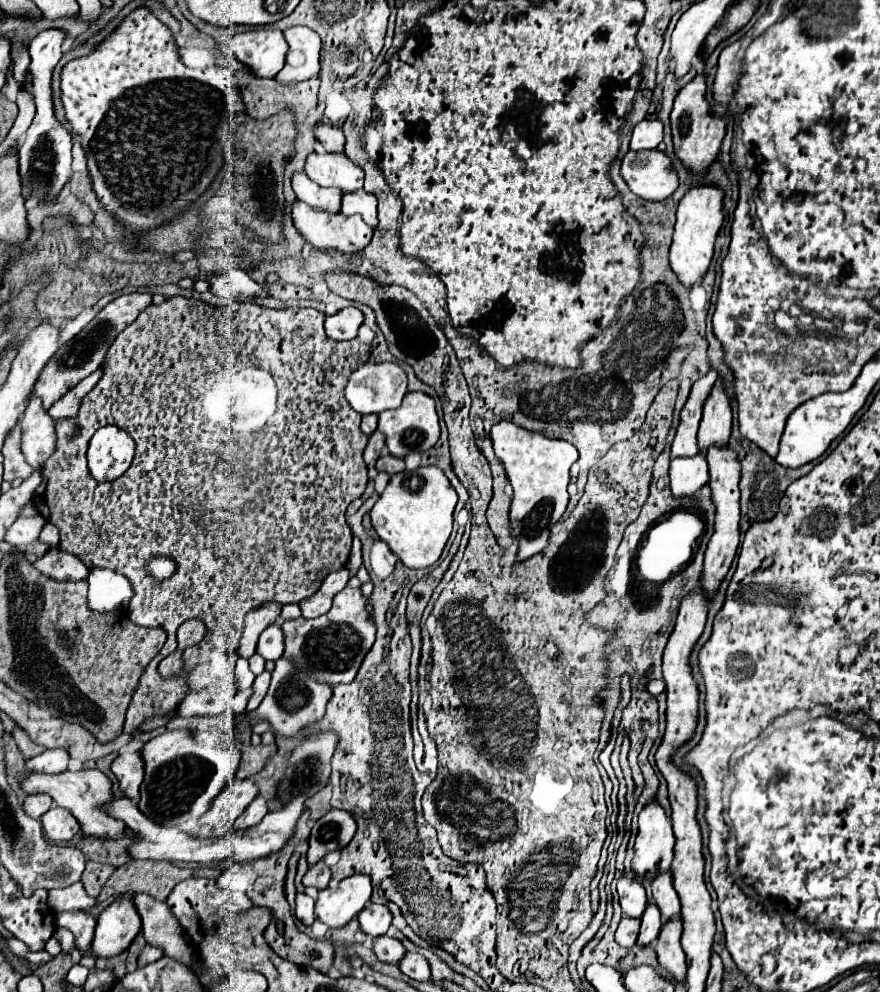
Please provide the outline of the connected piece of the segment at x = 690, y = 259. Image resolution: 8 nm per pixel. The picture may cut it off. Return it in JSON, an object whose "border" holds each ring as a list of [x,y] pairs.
{"border":[[[718,185],[692,187],[680,199],[680,205],[676,211],[674,241],[670,247],[670,265],[676,271],[680,283],[686,283],[686,287],[692,287],[696,281],[700,281],[712,261],[714,241],[724,221],[722,199],[724,199],[724,191]]]}

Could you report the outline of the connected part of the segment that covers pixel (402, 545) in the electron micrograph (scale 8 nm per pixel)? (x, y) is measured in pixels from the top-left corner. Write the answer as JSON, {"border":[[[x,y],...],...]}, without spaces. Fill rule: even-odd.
{"border":[[[436,465],[418,467],[416,471],[402,471],[390,477],[386,491],[380,495],[370,511],[372,525],[382,541],[388,543],[392,553],[412,569],[432,567],[452,533],[452,513],[458,495],[450,485],[444,471]]]}

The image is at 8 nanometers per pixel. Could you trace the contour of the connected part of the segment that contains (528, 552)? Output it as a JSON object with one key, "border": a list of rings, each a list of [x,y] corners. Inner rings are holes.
{"border":[[[500,421],[492,427],[492,443],[496,457],[506,467],[506,475],[514,489],[510,505],[512,533],[520,545],[518,561],[536,555],[548,541],[550,529],[566,511],[568,505],[568,473],[578,459],[578,451],[572,443],[562,439],[550,439],[536,431],[526,431],[510,421]]]}

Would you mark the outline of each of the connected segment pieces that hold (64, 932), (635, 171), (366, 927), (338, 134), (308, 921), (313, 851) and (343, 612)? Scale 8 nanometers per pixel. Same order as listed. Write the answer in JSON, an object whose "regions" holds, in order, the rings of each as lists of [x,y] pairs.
{"regions":[[[[57,927],[53,936],[60,941],[62,952],[71,953],[74,950],[74,935],[68,929]]],[[[628,151],[622,159],[622,177],[628,187],[646,201],[664,201],[678,189],[672,159],[658,151]]],[[[370,903],[360,915],[358,915],[358,921],[360,921],[360,927],[366,935],[372,935],[372,937],[380,937],[380,935],[386,935],[390,923],[392,923],[392,913],[386,905],[376,905],[376,903]]],[[[326,121],[314,125],[314,137],[318,143],[324,145],[326,151],[332,151],[332,153],[342,153],[344,151],[344,133],[338,129],[338,127],[332,127],[328,125]]],[[[298,893],[296,895],[296,917],[304,923],[304,925],[312,925],[314,923],[314,899],[308,897],[306,893]]],[[[332,809],[322,819],[318,819],[312,827],[310,839],[308,839],[308,865],[318,863],[324,859],[328,851],[336,851],[346,847],[356,833],[356,821],[348,811]]],[[[348,585],[338,595],[334,595],[332,609],[326,615],[310,621],[304,617],[284,621],[282,623],[282,631],[286,637],[284,657],[300,665],[312,665],[306,669],[322,683],[330,683],[330,685],[352,683],[364,655],[370,651],[376,637],[376,625],[370,619],[368,603],[370,599],[364,597],[360,589]]]]}

